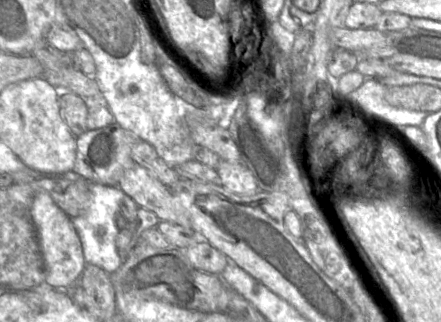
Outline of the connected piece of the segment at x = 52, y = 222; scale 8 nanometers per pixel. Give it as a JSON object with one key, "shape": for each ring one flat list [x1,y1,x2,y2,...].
{"shape":[[39,190,35,194,30,208,30,218,44,259,45,283,58,289,66,289,75,284,87,263,72,219,56,205,46,190]]}

